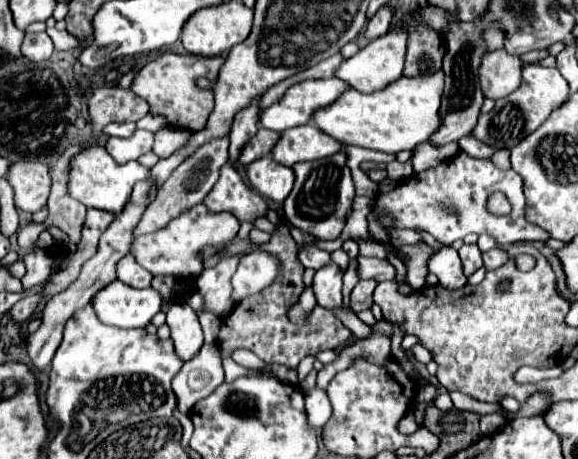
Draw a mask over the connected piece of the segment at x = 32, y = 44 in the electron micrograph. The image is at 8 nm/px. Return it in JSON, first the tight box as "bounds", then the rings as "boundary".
{"bounds":[21,33,53,61],"boundary":[[[27,33],[21,45],[21,53],[31,61],[45,61],[53,53],[53,41],[47,33]]]}

